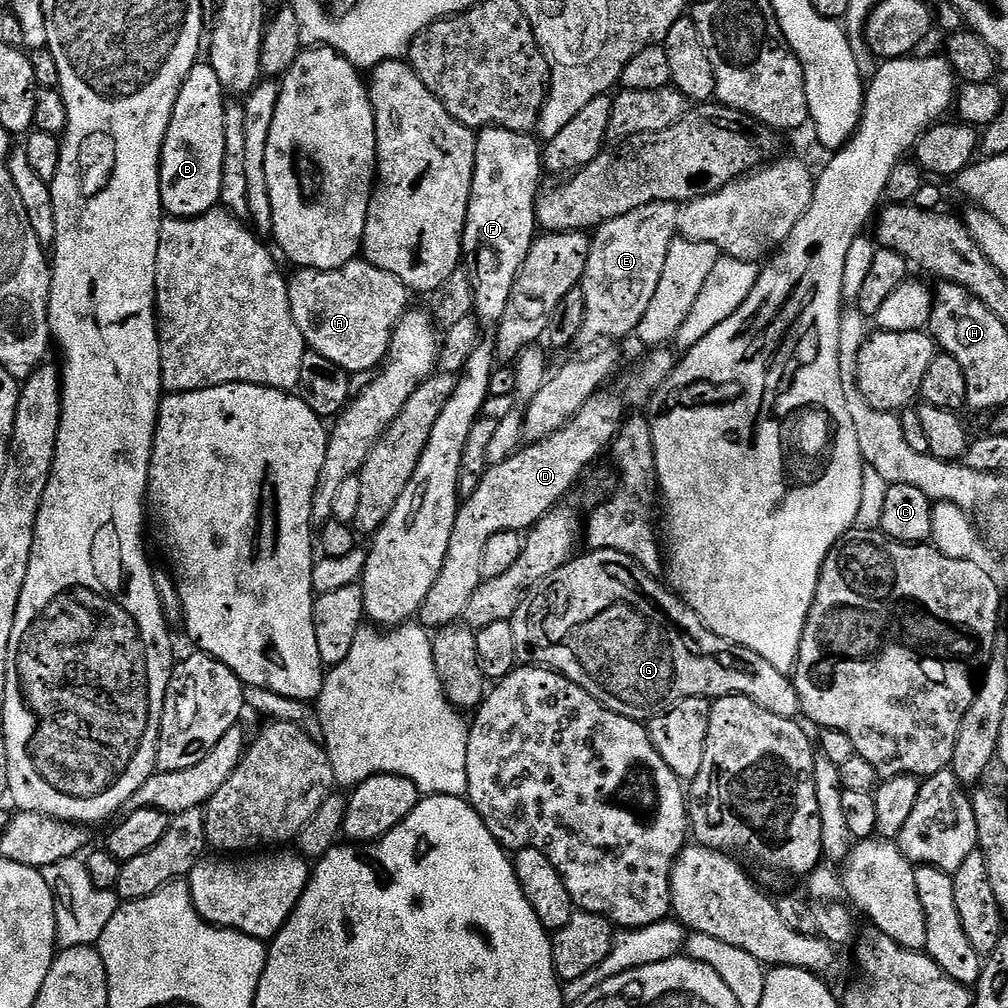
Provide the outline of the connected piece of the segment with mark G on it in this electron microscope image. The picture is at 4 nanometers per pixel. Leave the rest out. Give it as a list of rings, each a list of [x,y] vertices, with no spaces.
[[[605,548],[588,550],[585,553],[585,556],[578,557],[579,555],[577,555],[558,570],[554,570],[554,574],[542,578],[542,582],[538,582],[525,594],[524,599],[521,600],[518,606],[518,610],[514,610],[510,623],[514,630],[516,659],[521,665],[551,668],[553,672],[560,672],[570,682],[582,686],[582,690],[590,693],[598,703],[605,704],[610,710],[614,710],[623,716],[629,716],[637,722],[644,722],[649,718],[655,717],[657,713],[675,704],[677,700],[685,700],[695,696],[705,698],[745,696],[758,706],[762,706],[762,710],[770,710],[770,714],[778,714],[787,720],[796,720],[801,715],[800,704],[796,701],[796,687],[793,681],[785,673],[774,670],[774,666],[770,666],[770,662],[766,662],[766,658],[762,658],[742,646],[731,644],[729,640],[724,640],[718,634],[714,634],[701,622],[698,614],[694,614],[694,610],[688,607],[683,600],[679,598],[668,600],[669,593],[667,591],[665,591],[666,593],[658,593],[656,601],[652,601],[648,597],[647,590],[644,589],[643,582],[632,573],[634,565],[632,559],[626,554],[622,554],[618,550],[606,550]]]

